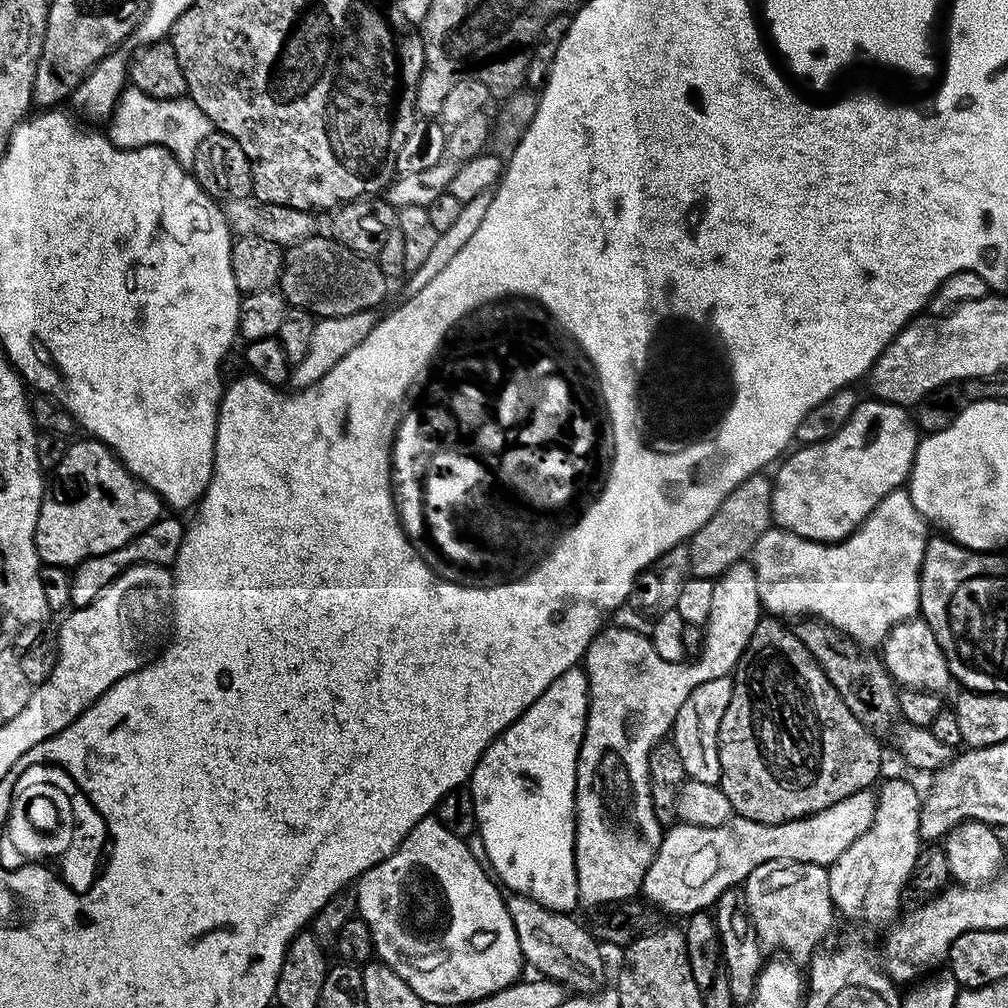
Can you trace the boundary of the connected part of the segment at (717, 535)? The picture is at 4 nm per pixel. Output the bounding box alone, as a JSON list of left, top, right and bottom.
[689,472,772,580]

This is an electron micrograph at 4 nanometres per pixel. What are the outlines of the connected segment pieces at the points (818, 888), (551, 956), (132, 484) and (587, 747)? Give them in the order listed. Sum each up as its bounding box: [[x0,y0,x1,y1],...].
[[742,862,838,962],[506,894,604,994],[36,439,162,569],[576,626,713,906]]

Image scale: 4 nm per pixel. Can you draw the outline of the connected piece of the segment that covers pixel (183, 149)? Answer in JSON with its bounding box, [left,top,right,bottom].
[106,87,214,165]

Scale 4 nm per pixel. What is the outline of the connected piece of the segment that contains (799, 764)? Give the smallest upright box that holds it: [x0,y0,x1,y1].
[718,618,881,824]

